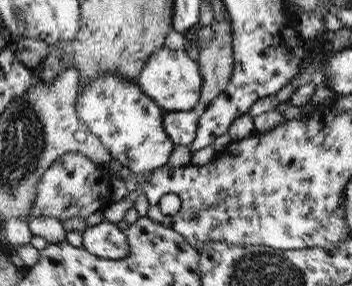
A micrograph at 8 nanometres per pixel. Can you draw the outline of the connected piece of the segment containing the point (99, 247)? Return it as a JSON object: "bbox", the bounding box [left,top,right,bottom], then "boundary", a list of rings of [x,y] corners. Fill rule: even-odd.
{"bbox":[82,221,128,260],"boundary":[[[103,221],[82,232],[83,247],[98,258],[118,260],[128,256],[128,241],[118,225]]]}

